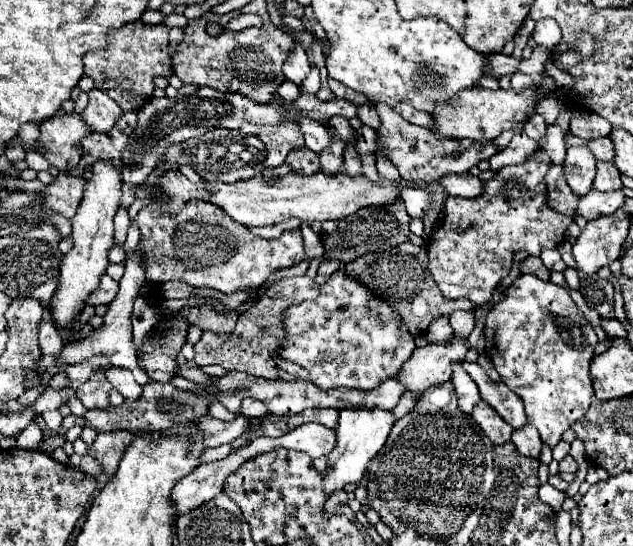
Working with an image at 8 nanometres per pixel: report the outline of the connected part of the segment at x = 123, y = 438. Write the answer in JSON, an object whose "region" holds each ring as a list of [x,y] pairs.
{"region":[[[118,429],[112,433],[98,433],[96,441],[88,449],[88,455],[94,457],[102,465],[104,475],[112,477],[118,471],[118,463],[124,455],[124,449],[138,435],[142,435],[146,439],[150,437],[150,433],[146,433],[146,431],[124,431],[124,429]]]}

